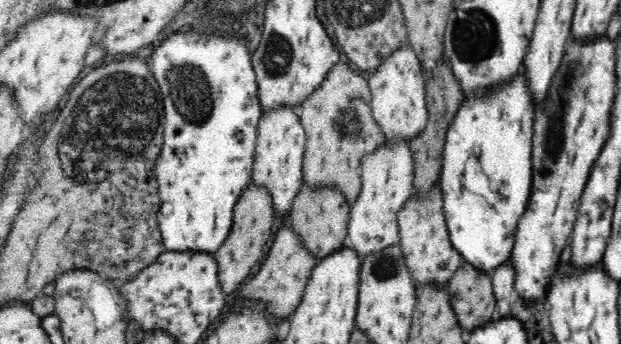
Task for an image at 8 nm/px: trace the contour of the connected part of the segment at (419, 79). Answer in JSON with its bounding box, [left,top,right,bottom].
[366,42,428,141]

